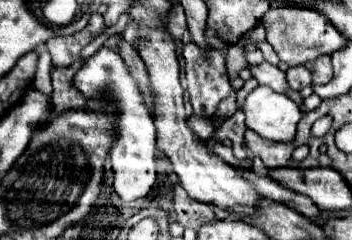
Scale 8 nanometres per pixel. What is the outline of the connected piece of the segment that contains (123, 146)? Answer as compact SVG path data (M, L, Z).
M102 46L94 56L86 58L84 66L76 72L72 86L86 96L90 102L100 104L104 98L118 106L116 124L118 124L118 138L110 150L110 166L114 172L114 190L124 202L132 202L150 194L156 182L156 128L152 122L152 114L144 104L142 92L138 82L130 76L128 66L120 58L118 52Z

